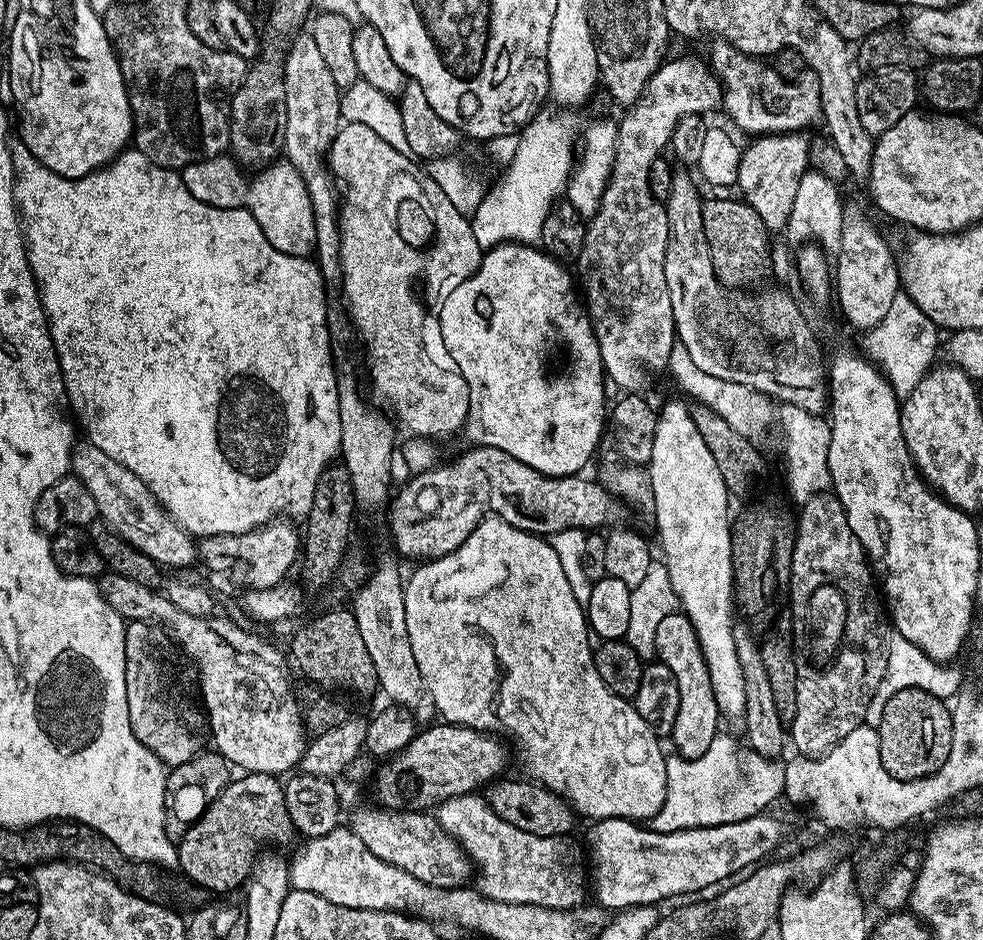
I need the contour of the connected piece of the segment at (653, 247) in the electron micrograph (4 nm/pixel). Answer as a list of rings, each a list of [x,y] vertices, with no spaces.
[[[682,56],[672,60],[667,59],[660,65],[648,80],[647,86],[644,88],[644,93],[639,99],[631,105],[625,112],[624,118],[620,118],[617,125],[616,137],[616,154],[614,166],[611,170],[611,180],[607,184],[606,190],[603,192],[602,202],[600,203],[599,210],[593,215],[584,231],[583,250],[579,253],[576,259],[576,266],[580,270],[578,278],[582,280],[584,286],[584,302],[585,307],[588,309],[588,316],[592,319],[592,328],[595,330],[595,336],[598,338],[599,349],[602,350],[602,360],[607,379],[612,381],[622,389],[626,394],[642,394],[647,388],[650,380],[651,370],[664,370],[669,362],[670,354],[677,344],[676,338],[676,322],[673,314],[673,303],[670,299],[670,290],[666,281],[665,270],[665,256],[666,246],[669,244],[669,218],[667,207],[663,201],[654,198],[654,194],[650,191],[650,168],[656,160],[658,160],[665,150],[671,145],[674,130],[677,128],[677,122],[684,117],[690,116],[706,116],[706,113],[717,110],[723,105],[723,85],[717,79],[716,75],[708,67],[707,61],[704,61],[696,56]]]

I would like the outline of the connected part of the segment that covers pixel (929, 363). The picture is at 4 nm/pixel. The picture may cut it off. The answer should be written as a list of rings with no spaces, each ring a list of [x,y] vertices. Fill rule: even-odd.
[[[904,291],[894,296],[888,313],[878,326],[869,329],[861,338],[859,349],[863,355],[879,367],[895,390],[897,399],[903,400],[914,392],[914,387],[922,380],[935,363],[940,348],[939,327],[912,298]]]

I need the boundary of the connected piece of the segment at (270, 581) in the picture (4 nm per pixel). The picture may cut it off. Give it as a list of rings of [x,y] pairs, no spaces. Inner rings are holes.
[[[277,518],[242,534],[205,536],[198,544],[198,560],[216,576],[241,584],[241,589],[274,587],[285,579],[292,567],[297,567],[302,552],[302,536],[288,518]]]

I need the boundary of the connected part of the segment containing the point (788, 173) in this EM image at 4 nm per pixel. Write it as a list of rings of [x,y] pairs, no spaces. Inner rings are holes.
[[[800,132],[764,134],[753,140],[756,141],[740,153],[736,184],[744,191],[743,199],[756,211],[758,218],[762,218],[769,233],[783,233],[788,227],[790,210],[794,210],[798,186],[810,170],[810,140]]]

